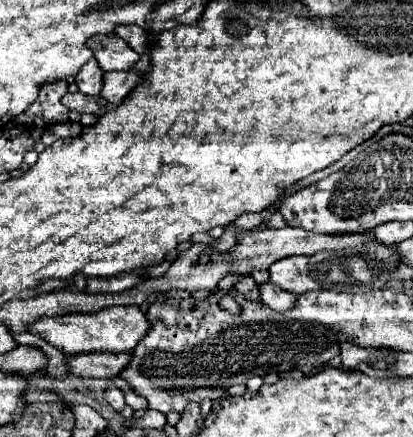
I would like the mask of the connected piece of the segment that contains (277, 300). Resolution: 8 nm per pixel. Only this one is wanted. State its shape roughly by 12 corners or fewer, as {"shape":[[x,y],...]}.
{"shape":[[260,284],[260,302],[276,312],[296,304],[296,294]]}

